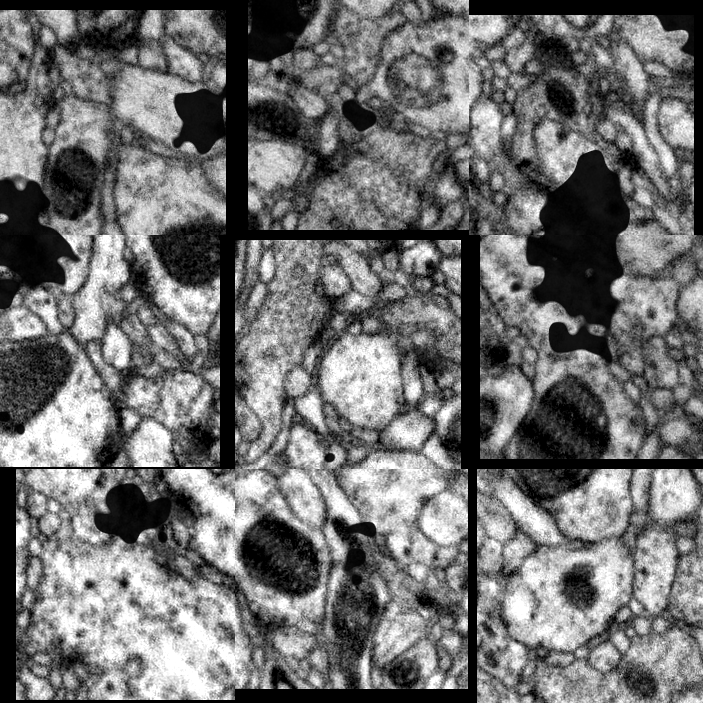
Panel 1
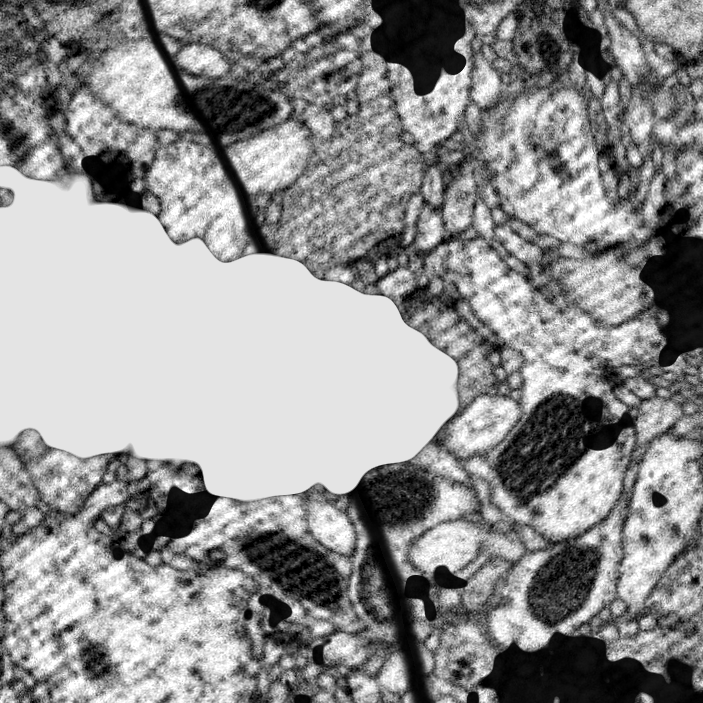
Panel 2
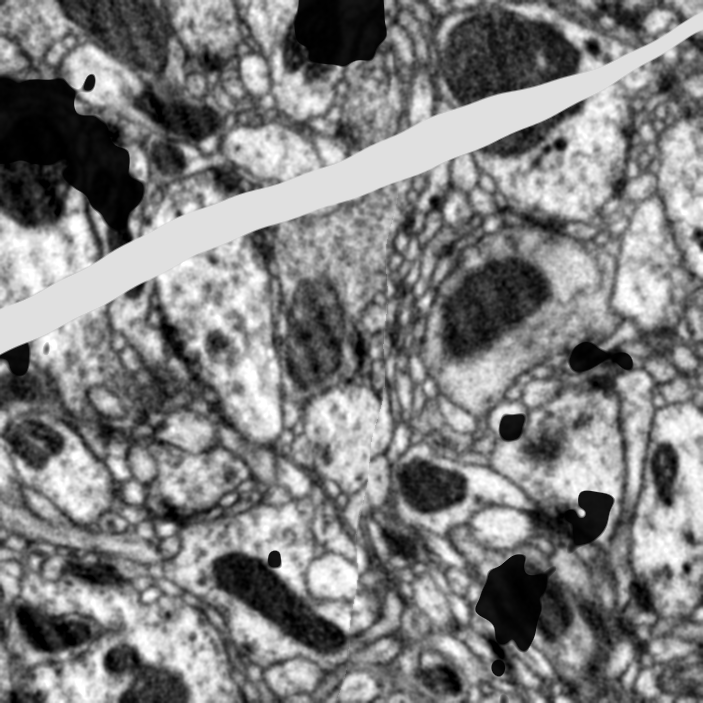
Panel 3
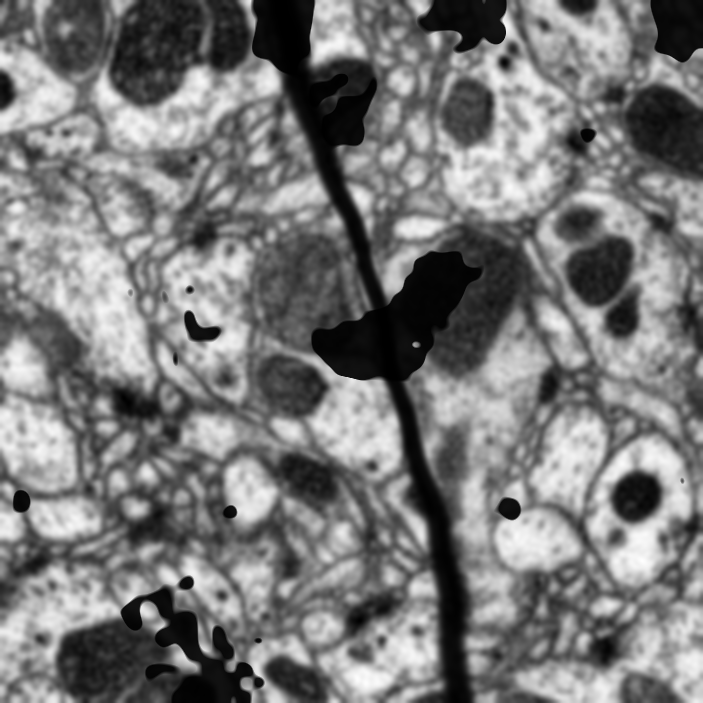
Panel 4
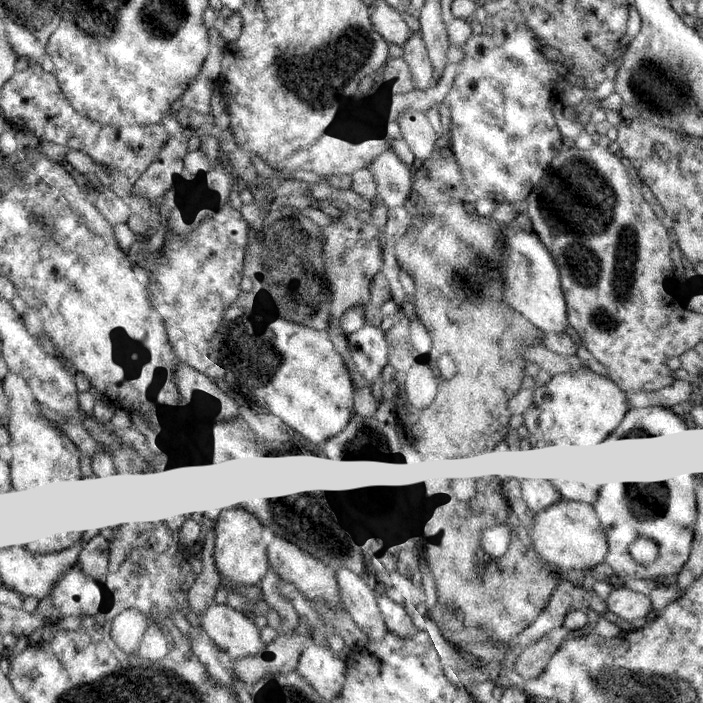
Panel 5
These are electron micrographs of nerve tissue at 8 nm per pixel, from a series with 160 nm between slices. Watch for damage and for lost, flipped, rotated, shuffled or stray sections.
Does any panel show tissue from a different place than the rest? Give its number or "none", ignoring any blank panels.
none

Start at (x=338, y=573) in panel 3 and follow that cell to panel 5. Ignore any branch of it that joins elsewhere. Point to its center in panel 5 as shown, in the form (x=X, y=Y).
(x=319, y=665)

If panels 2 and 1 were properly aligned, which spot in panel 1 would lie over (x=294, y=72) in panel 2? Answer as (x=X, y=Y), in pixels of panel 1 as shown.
(x=307, y=78)

